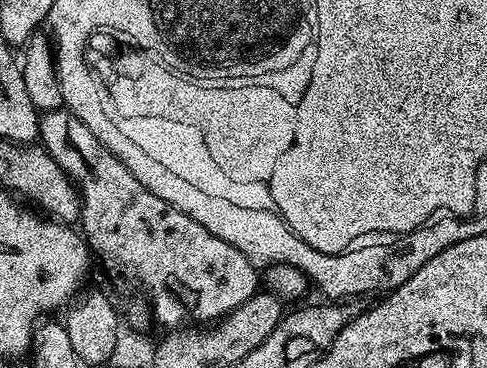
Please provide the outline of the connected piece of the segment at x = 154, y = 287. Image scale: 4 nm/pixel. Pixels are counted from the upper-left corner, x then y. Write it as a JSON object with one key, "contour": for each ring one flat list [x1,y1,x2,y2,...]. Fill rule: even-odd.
{"contour":[[63,107,54,109,51,113,41,114,38,122,38,136,42,148,52,155,52,159,56,159,58,166,69,175,78,189,78,196,82,198,80,229,93,254,97,260,99,257,100,260,106,261,107,267,112,272,119,273,126,281,135,281,146,292,147,299,145,298,145,300,148,302,148,308,157,324,159,321,162,325,168,325,166,327,182,327,194,321,196,321,194,323,214,323,228,316,234,308,240,307,248,298,259,292,260,273,248,258,240,255,240,251,236,251,236,247,232,247,232,243,224,243,224,239,212,235,212,231,208,231,205,227,200,227,200,223,196,223,196,219,184,215,184,211,176,211,176,207,172,207,172,203,164,203,164,199,152,195,152,191,148,191,148,187,144,187,144,183,140,183,140,179,136,179,136,175,132,175,132,171,128,171,128,167,124,167,124,163,120,163,120,159,116,159,116,155,112,155,112,151,108,151,108,147,104,147,104,143,100,143,100,139,96,139,96,135,92,135,92,131,88,131,88,127,84,127,84,123,80,123,80,119,76,119,76,115,69,109]]}

